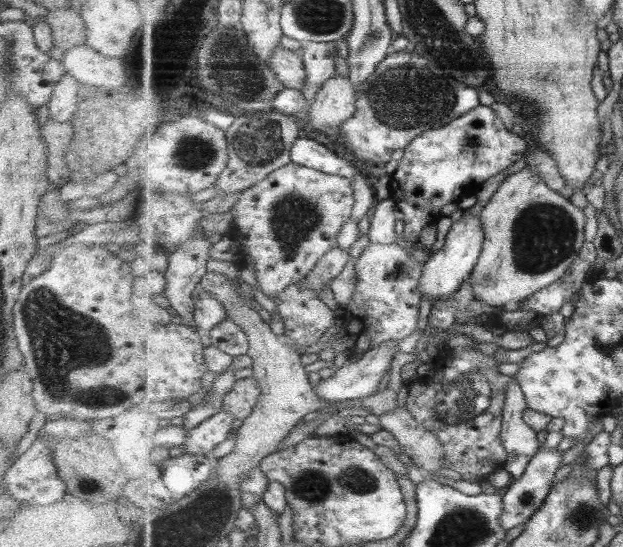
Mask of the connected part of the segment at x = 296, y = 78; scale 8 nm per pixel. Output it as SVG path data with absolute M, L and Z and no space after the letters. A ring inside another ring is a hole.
M279 46L267 64L286 88L305 89L308 74L300 52Z

